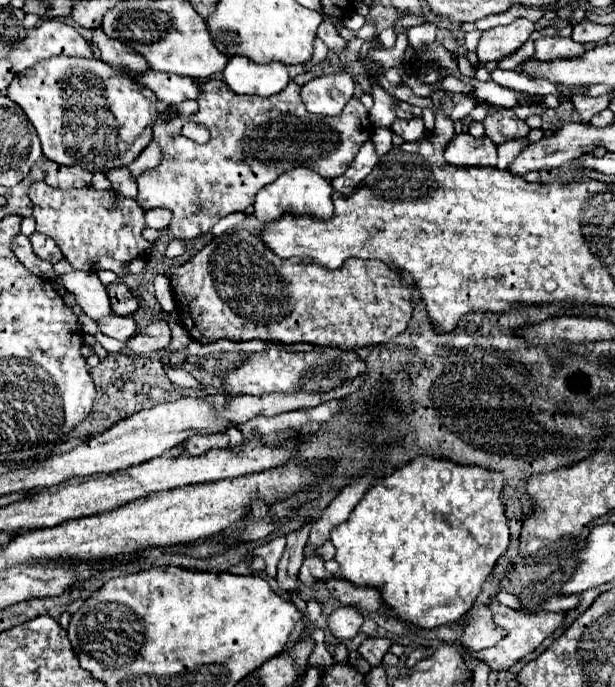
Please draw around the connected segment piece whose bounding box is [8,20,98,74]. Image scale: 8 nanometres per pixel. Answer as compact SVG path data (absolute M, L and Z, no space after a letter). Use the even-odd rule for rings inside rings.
M44 20L12 48L8 60L12 62L14 72L20 74L36 62L52 56L78 56L94 60L98 58L98 52L90 48L74 26L60 20Z

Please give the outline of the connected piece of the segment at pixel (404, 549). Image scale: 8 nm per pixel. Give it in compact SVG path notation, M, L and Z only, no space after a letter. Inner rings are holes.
M416 456L414 460L410 460L408 464L396 468L392 474L380 478L376 482L376 486L372 486L364 498L358 502L358 506L352 510L350 518L342 524L338 524L334 530L332 530L332 544L336 546L336 560L340 564L340 570L342 570L342 578L350 580L352 584L356 586L378 586L382 590L382 596L384 596L384 602L388 606L392 606L398 614L400 620L404 622L410 622L412 626L418 626L418 628L438 628L438 626L446 626L446 624L454 624L458 622L476 602L478 594L482 592L482 586L484 582L488 580L488 576L492 574L498 558L506 552L508 548L508 542L510 542L510 528L508 528L508 518L506 518L506 510L504 510L504 504L502 504L502 488L504 488L504 476L502 472L496 472L496 470L488 470L488 468L482 468L482 466L476 466L476 464L458 464L458 462L452 462L448 458L442 458L442 456Z

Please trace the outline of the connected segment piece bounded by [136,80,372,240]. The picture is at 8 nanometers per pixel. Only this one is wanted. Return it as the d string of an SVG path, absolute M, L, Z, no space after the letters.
M206 80L202 84L200 96L198 96L198 112L188 116L188 122L206 126L210 130L210 140L206 144L196 144L194 140L180 134L180 128L184 124L184 118L176 118L170 122L156 122L154 124L154 142L162 148L162 162L142 172L136 178L138 184L138 198L136 202L144 208L168 208L172 210L172 220L168 224L168 234L178 240L192 240L212 230L212 226L238 210L246 210L250 204L254 204L256 192L276 180L280 174L298 168L308 166L316 170L320 176L332 180L336 176L342 176L354 156L358 154L358 148L372 136L372 124L368 120L368 110L362 106L358 98L352 98L342 114L338 116L316 116L310 114L302 100L300 100L300 86L296 82L290 82L282 92L262 98L262 96L240 96L234 94L224 80Z

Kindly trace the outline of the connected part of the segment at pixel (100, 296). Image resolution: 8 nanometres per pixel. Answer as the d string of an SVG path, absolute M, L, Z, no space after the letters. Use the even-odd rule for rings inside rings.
M76 270L76 272L64 274L60 278L62 278L64 288L76 296L84 314L88 314L94 320L114 314L106 286L98 280L98 276L94 272L78 272Z

